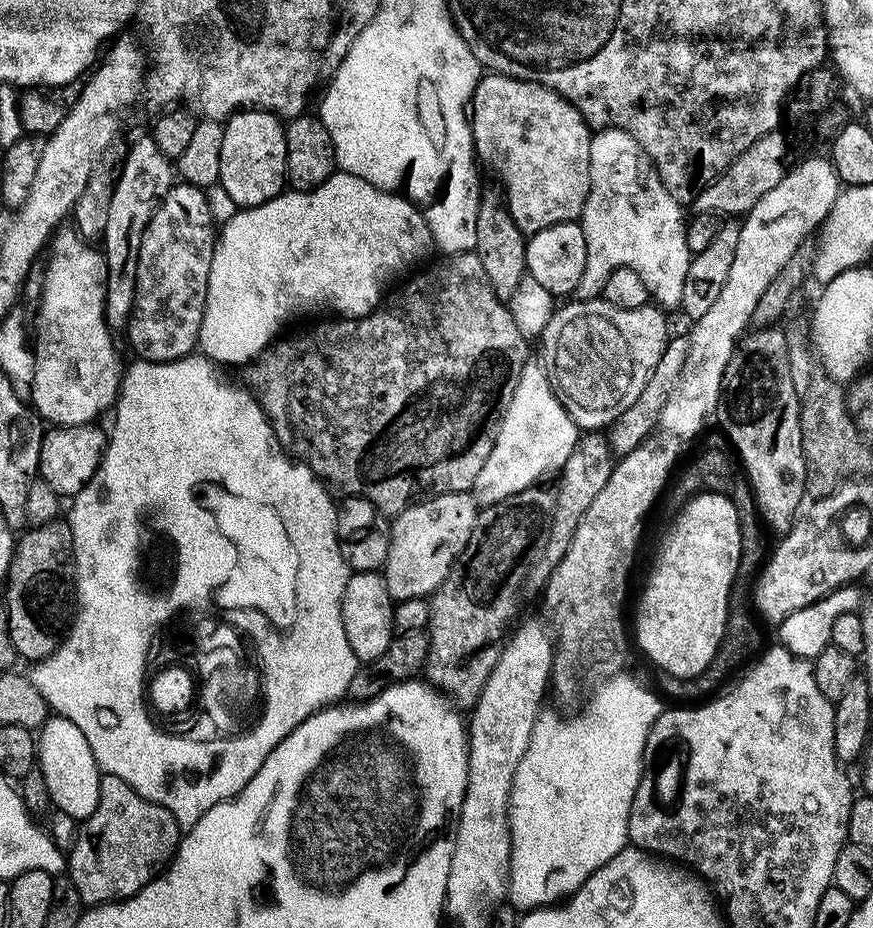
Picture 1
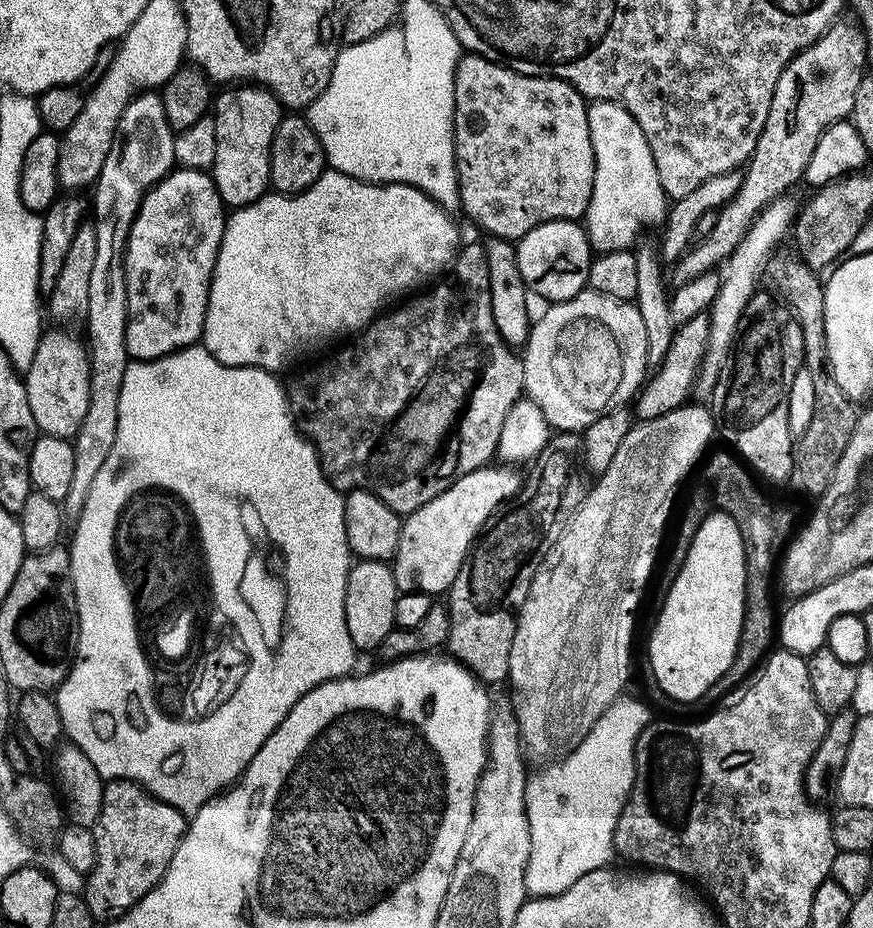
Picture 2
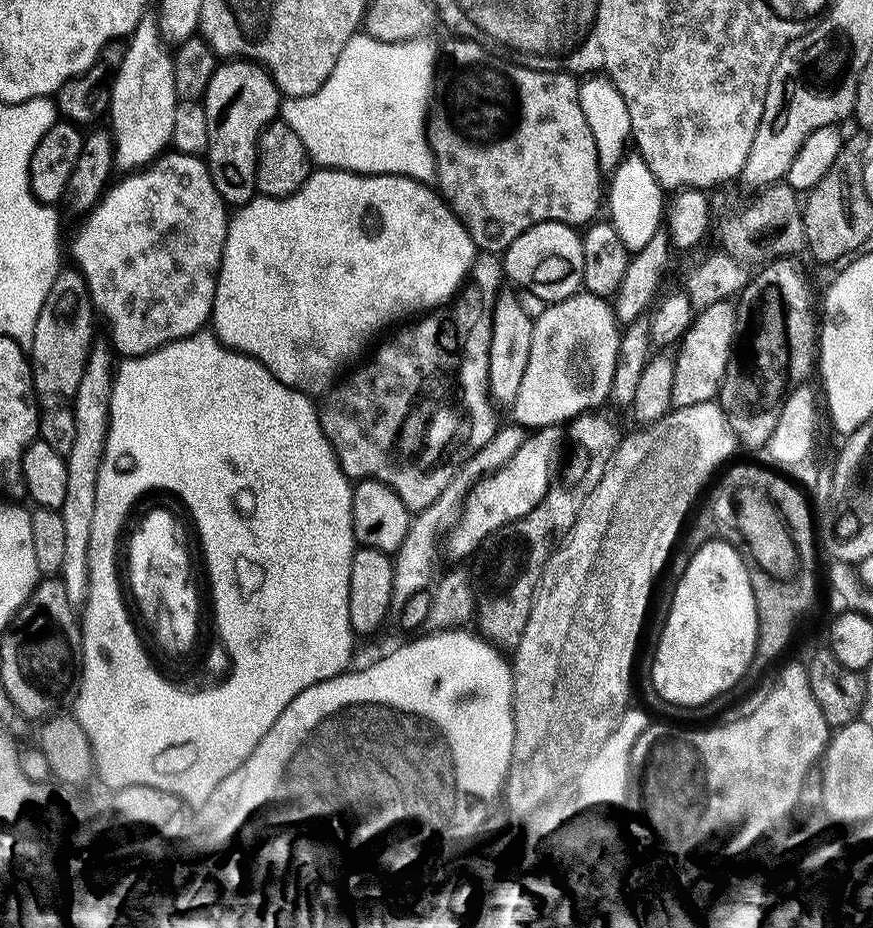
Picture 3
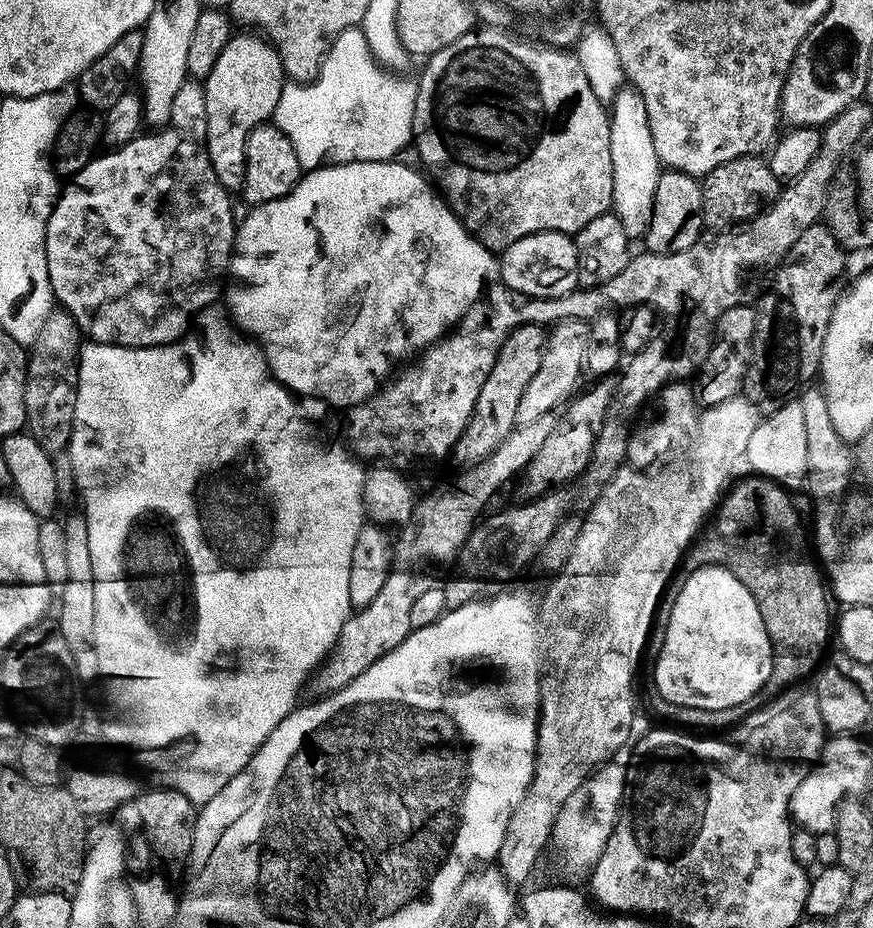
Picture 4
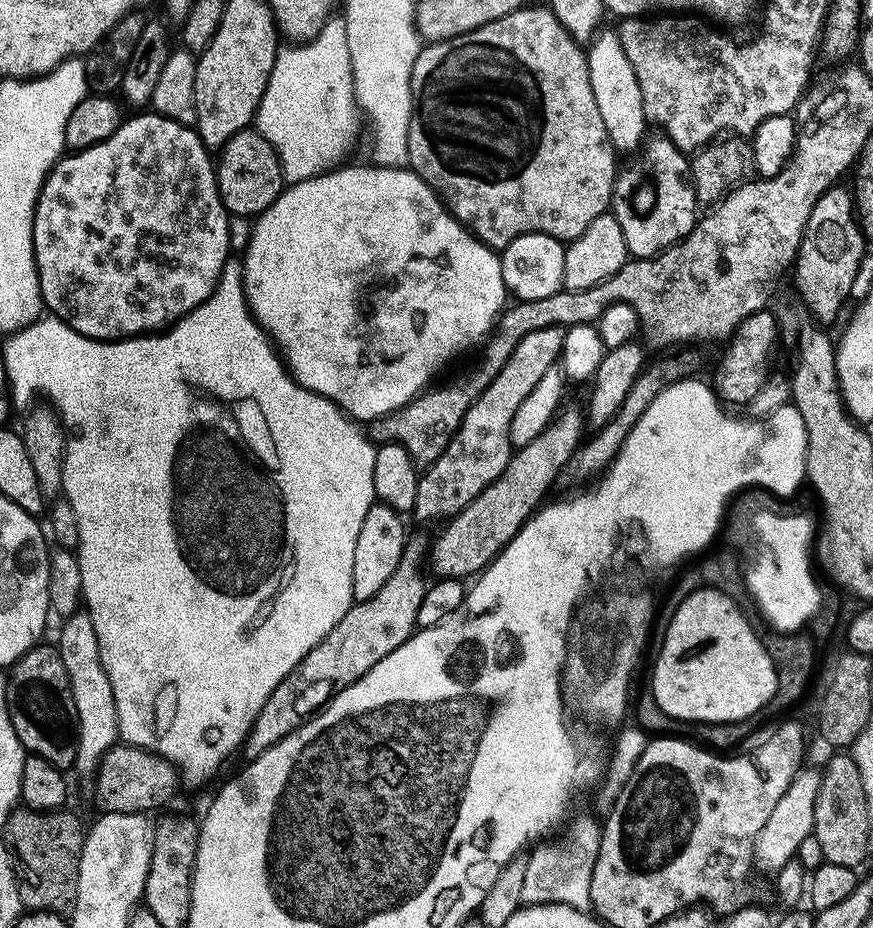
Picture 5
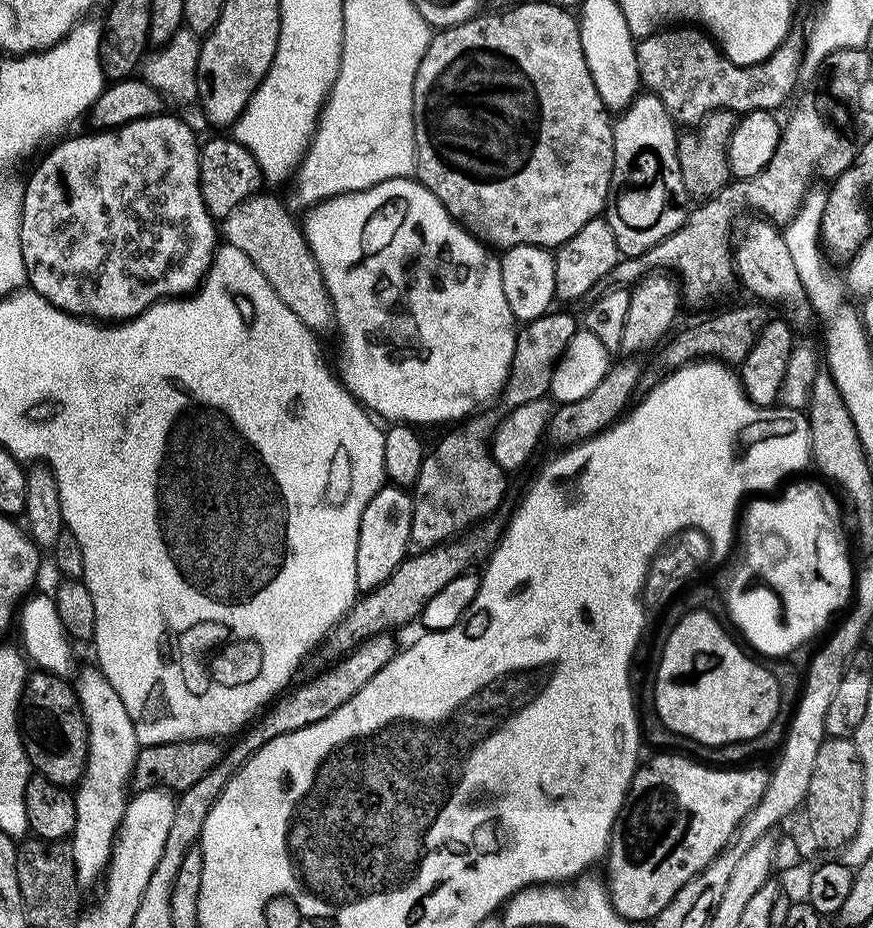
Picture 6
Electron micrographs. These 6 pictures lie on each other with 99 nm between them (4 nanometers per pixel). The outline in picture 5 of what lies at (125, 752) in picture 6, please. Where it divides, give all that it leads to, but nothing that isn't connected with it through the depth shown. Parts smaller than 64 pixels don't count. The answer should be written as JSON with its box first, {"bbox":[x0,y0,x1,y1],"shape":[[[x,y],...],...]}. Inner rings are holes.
{"bbox":[58,610,118,778],"shape":[[[79,610],[67,617],[60,628],[58,647],[62,666],[70,678],[70,690],[74,694],[74,710],[78,714],[78,754],[74,765],[88,778],[95,777],[104,755],[118,742],[118,710],[114,706],[114,690],[110,686],[108,669],[102,660],[100,648],[102,641],[94,630],[92,613]]]}

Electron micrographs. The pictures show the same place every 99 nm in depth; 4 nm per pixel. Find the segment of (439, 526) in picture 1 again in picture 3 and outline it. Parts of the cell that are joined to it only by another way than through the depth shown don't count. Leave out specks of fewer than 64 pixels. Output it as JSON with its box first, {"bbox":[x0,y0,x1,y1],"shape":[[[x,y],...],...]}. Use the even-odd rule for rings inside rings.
{"bbox":[446,427,566,556],"shape":[[[563,427],[535,429],[524,439],[522,446],[518,446],[518,454],[514,454],[510,462],[479,480],[464,499],[460,519],[446,536],[447,555],[449,552],[452,556],[468,556],[491,532],[499,533],[505,524],[513,524],[526,514],[535,513],[553,483],[552,463],[563,444],[566,444]]]}

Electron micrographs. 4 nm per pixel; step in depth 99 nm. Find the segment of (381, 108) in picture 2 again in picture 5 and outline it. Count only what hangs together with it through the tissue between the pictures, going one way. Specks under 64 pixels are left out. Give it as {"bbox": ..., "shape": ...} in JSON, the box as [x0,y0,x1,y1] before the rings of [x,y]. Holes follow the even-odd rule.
{"bbox":[254,18,362,184],"shape":[[[329,18],[314,39],[288,47],[292,48],[281,47],[276,53],[274,70],[256,111],[254,127],[264,135],[266,142],[270,142],[270,146],[274,146],[285,181],[297,184],[311,176],[323,176],[343,161],[340,159],[351,150],[356,140],[356,127],[360,120],[362,124],[362,113],[356,103],[356,92],[352,89],[350,42],[346,38],[343,19]]]}

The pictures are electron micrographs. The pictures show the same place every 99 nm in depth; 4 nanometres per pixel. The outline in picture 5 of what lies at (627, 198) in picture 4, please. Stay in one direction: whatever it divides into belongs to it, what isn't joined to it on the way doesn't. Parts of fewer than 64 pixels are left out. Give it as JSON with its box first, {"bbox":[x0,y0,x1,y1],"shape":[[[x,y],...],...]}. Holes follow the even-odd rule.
{"bbox":[586,29,648,154],"shape":[[[601,29],[593,37],[586,55],[594,100],[598,110],[601,111],[602,122],[605,123],[612,147],[620,154],[632,149],[635,151],[643,143],[646,134],[644,130],[647,130],[648,123],[642,102],[641,86],[638,85],[637,75],[634,74],[634,68],[626,52],[622,50],[619,33],[615,29]]]}

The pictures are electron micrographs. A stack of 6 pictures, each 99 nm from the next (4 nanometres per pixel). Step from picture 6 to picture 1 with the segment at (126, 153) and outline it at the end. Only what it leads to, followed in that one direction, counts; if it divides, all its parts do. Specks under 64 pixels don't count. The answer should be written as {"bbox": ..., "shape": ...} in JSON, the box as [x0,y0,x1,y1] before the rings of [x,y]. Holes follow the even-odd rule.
{"bbox":[126,183,218,364],"shape":[[[173,183],[142,234],[136,263],[136,293],[126,333],[139,359],[159,364],[180,360],[199,345],[217,239],[218,224],[212,218],[207,191],[192,184]]]}

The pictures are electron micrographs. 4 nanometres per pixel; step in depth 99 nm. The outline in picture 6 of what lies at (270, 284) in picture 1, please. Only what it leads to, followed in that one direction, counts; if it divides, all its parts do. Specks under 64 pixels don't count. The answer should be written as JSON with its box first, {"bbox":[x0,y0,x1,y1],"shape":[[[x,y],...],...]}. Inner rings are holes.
{"bbox":[302,178,518,426],"shape":[[[415,178],[378,182],[365,192],[347,192],[323,200],[305,216],[308,217],[302,220],[304,238],[308,241],[308,248],[318,262],[320,273],[326,282],[326,290],[332,299],[334,328],[335,331],[340,331],[340,344],[344,347],[344,353],[340,356],[338,376],[349,394],[360,401],[369,413],[377,417],[385,416],[388,422],[403,422],[409,426],[444,424],[447,420],[460,422],[471,417],[477,410],[483,409],[480,408],[483,404],[490,403],[495,396],[497,399],[503,393],[514,358],[518,321],[512,317],[510,302],[506,302],[506,294],[502,290],[500,261],[475,236],[464,231],[453,220],[452,215],[442,206],[442,202],[434,198],[434,194],[425,184]]]}

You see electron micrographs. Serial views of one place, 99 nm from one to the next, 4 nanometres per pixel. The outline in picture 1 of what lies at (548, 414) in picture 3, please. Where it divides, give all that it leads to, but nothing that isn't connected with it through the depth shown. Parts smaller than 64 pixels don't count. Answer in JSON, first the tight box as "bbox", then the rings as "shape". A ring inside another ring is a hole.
{"bbox":[538,298,670,430],"shape":[[[603,298],[594,300],[573,299],[572,304],[564,304],[553,311],[550,322],[546,322],[544,333],[538,337],[542,363],[555,387],[557,396],[564,401],[564,408],[572,421],[581,430],[604,430],[613,424],[642,394],[642,386],[650,378],[658,358],[666,350],[670,339],[668,320],[665,313],[656,306],[642,308],[619,308]]]}

